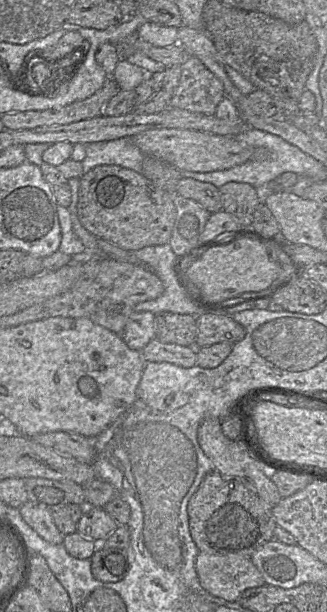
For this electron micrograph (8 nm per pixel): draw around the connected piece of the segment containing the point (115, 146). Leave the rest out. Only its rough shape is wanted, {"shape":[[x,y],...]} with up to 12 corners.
{"shape":[[131,137],[85,145],[83,173],[116,165],[141,173]]}

